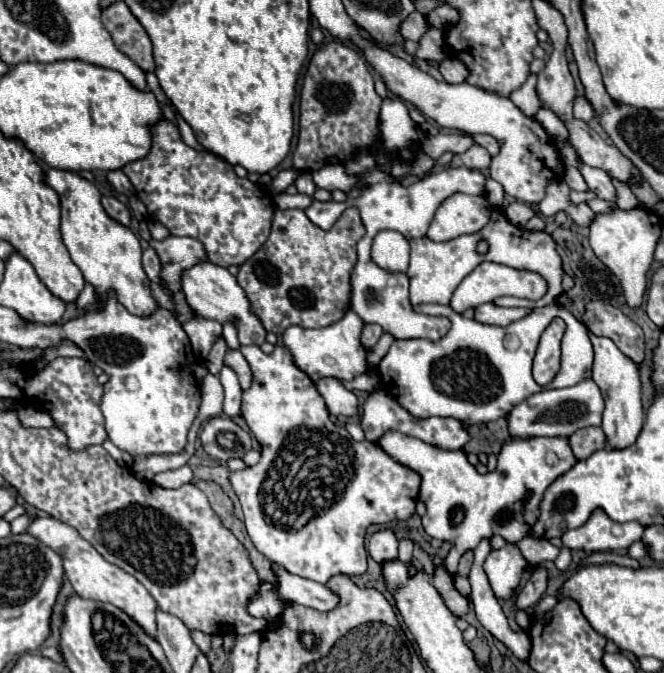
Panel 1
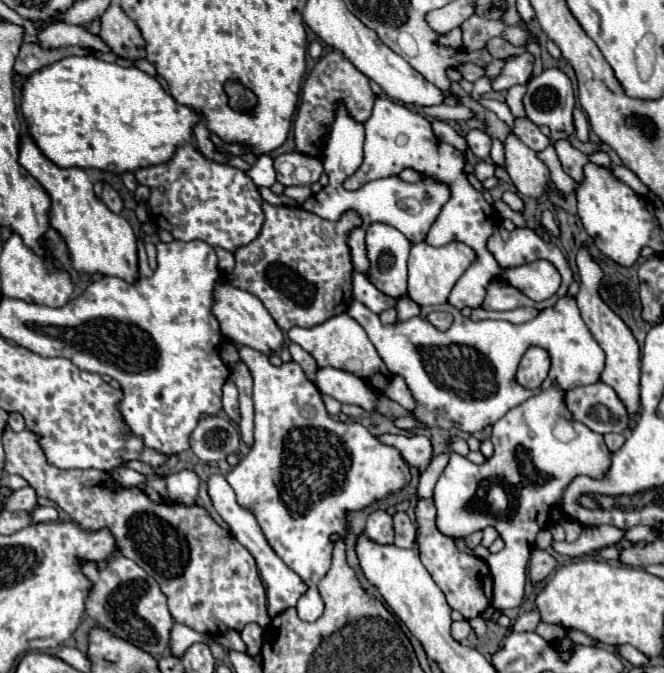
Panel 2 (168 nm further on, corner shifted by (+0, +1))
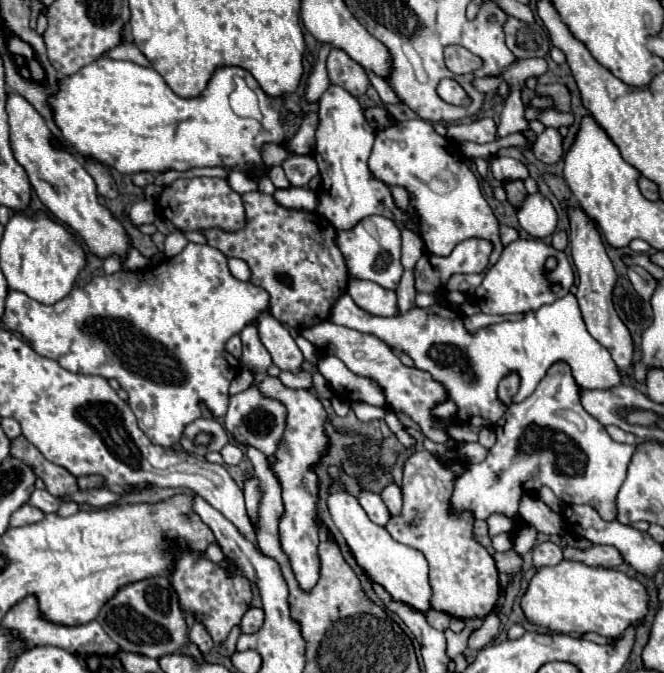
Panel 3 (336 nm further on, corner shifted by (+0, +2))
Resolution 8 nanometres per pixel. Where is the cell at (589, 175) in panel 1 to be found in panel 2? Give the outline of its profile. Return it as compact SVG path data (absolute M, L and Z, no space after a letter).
M557 141L555 143L555 151L559 155L559 161L565 169L567 175L571 175L575 181L583 181L583 167L589 163L589 157L585 153L581 153L579 149L575 149L569 141Z

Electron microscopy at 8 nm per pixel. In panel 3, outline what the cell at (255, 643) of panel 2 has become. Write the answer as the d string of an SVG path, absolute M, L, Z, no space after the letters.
M251 606L251 608L243 614L243 618L241 618L241 632L253 634L253 632L257 632L261 626L263 626L263 610Z

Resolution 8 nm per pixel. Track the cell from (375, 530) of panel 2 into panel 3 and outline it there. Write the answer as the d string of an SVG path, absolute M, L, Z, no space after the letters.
M361 490L359 492L359 504L363 506L363 510L367 512L367 516L375 522L375 524L381 524L385 526L387 520L389 520L389 510L385 506L385 502L381 500L381 496L377 492L371 492L371 490Z

